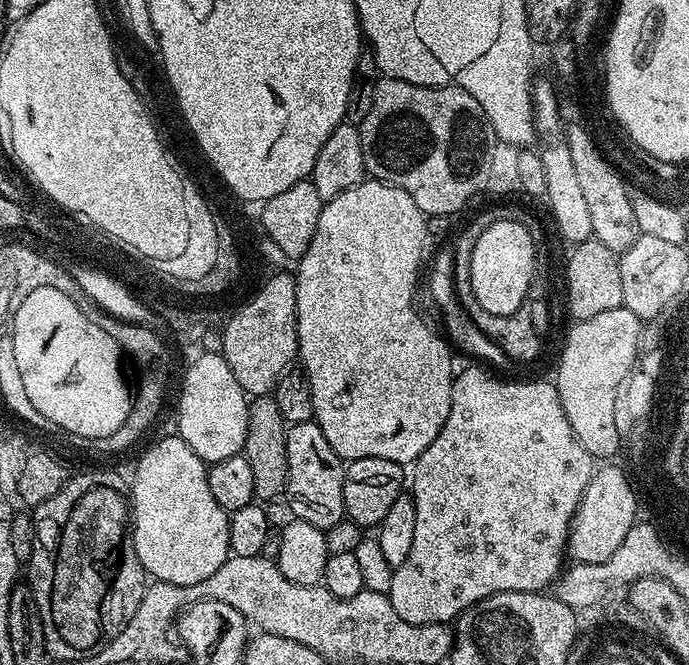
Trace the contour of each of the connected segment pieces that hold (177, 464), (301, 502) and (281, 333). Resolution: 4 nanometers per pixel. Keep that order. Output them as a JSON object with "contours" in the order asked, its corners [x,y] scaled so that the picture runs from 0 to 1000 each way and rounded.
{"contours":[[[[241,657],[216,666],[215,675],[197,698],[197,711],[189,716],[189,762],[192,765],[192,814],[203,850],[221,872],[276,881],[305,869],[316,851],[334,835],[334,776],[305,743],[305,725],[298,693],[258,657]]],[[[457,630],[415,644],[415,701],[418,702],[418,732],[415,753],[428,780],[450,785],[450,791],[472,795],[485,785],[501,780],[499,773],[499,707],[501,693],[473,665],[467,647]]],[[[406,406],[392,417],[372,439],[377,457],[395,457],[389,469],[395,477],[383,483],[383,463],[377,457],[354,457],[324,489],[324,538],[340,556],[345,580],[361,595],[388,595],[399,585],[401,571],[425,552],[433,535],[430,507],[430,417],[422,408]]]]}

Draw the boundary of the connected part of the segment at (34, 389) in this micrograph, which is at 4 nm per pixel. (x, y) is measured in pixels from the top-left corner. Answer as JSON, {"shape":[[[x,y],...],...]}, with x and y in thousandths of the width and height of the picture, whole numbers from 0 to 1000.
{"shape":[[[52,435],[39,444],[20,474],[16,501],[20,540],[32,568],[33,585],[48,606],[49,617],[55,617],[62,629],[70,629],[89,651],[100,650],[118,663],[154,659],[165,647],[171,647],[189,623],[193,600],[189,583],[186,586],[180,579],[180,565],[174,561],[176,523],[139,481],[134,483],[120,468],[123,465],[118,459],[104,454],[86,436]]]}

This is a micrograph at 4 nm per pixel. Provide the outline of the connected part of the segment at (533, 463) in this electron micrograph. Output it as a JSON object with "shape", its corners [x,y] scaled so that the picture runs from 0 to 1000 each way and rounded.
{"shape":[[[679,553],[669,565],[666,561],[656,574],[653,623],[647,623],[647,635],[642,647],[636,647],[636,659],[630,659],[630,665],[624,665],[624,671],[612,677],[612,683],[595,704],[595,744],[601,755],[601,767],[607,773],[601,789],[601,817],[595,820],[595,839],[589,839],[583,851],[572,856],[569,880],[560,892],[572,917],[578,917],[578,929],[583,929],[591,938],[650,938],[660,934],[678,914],[687,914],[694,904],[711,899],[717,893],[790,890],[794,878],[795,883],[806,880],[820,853],[824,797],[830,791],[830,780],[839,767],[845,743],[859,723],[862,708],[859,690],[861,681],[839,665],[816,617],[813,594],[800,570],[724,571],[723,567],[713,565],[697,553]]]}

